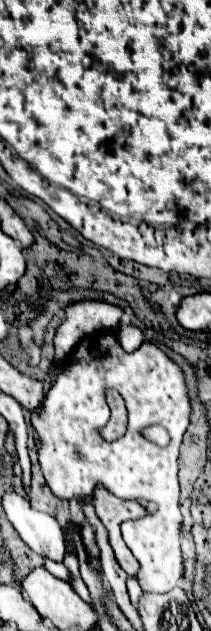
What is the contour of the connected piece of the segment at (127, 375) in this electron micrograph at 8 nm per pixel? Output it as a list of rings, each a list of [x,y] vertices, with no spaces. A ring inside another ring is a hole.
[[[99,332],[87,338],[85,346],[77,348],[61,364],[61,374],[47,392],[41,412],[31,416],[31,426],[41,440],[41,448],[37,450],[41,470],[59,500],[87,498],[97,486],[103,486],[123,500],[145,498],[157,504],[156,513],[141,520],[125,521],[120,526],[125,544],[141,564],[137,580],[145,592],[165,594],[183,576],[177,454],[189,422],[191,400],[183,368],[149,340],[135,352],[125,352],[115,332]],[[109,388],[123,394],[129,412],[127,432],[113,442],[101,436],[103,426],[109,422],[109,406],[105,402]],[[153,424],[169,432],[169,446],[161,448],[143,436],[143,428]]]

